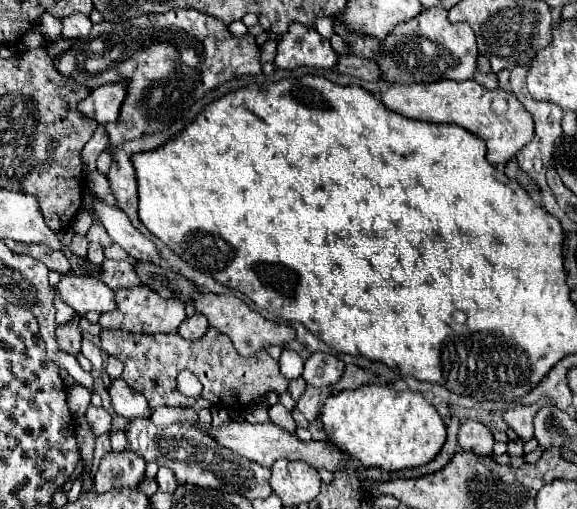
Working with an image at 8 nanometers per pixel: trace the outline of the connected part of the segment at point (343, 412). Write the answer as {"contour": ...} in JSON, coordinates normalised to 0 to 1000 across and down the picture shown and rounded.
{"contour":[[[634,754],[568,778],[555,825],[579,876],[600,884],[631,919],[655,916],[669,927],[745,908],[773,864],[773,837],[763,813],[728,770],[690,766],[672,754]]]}

